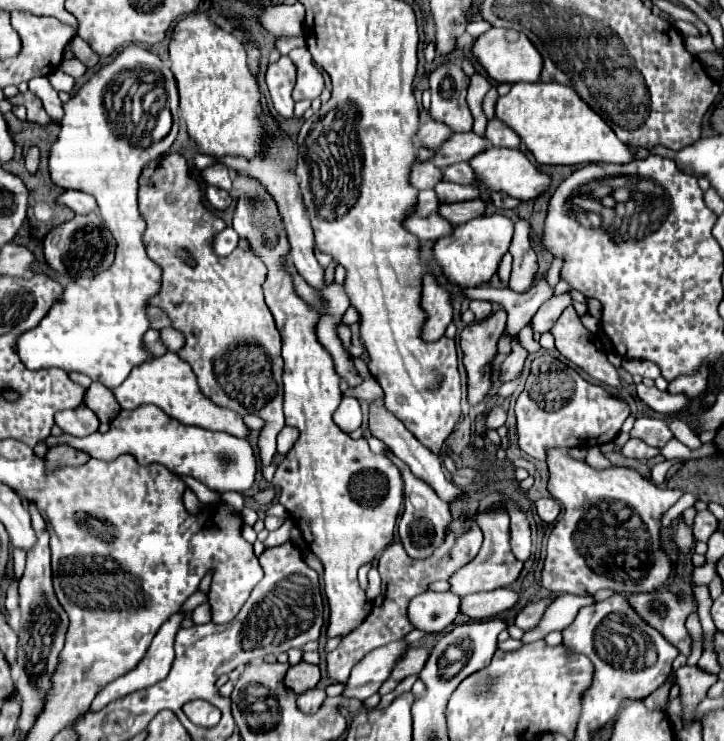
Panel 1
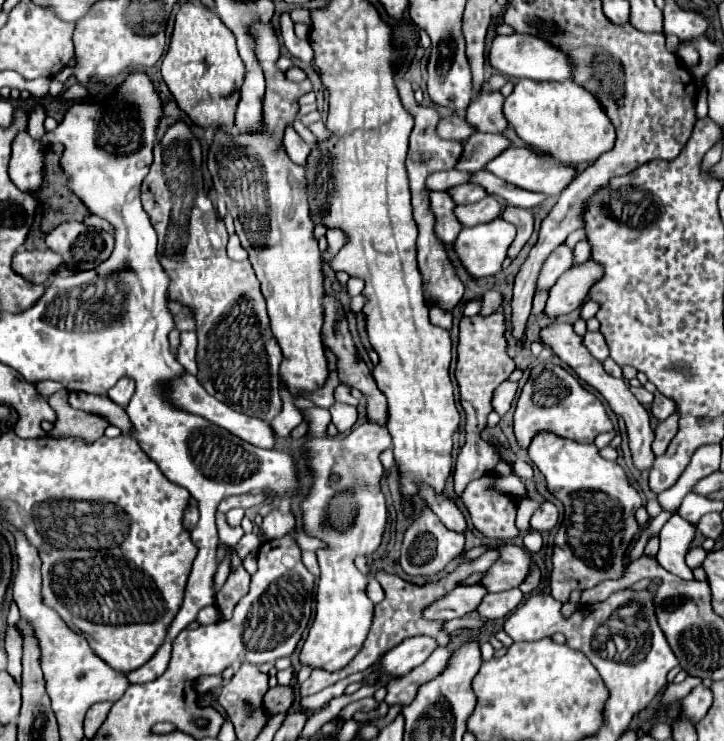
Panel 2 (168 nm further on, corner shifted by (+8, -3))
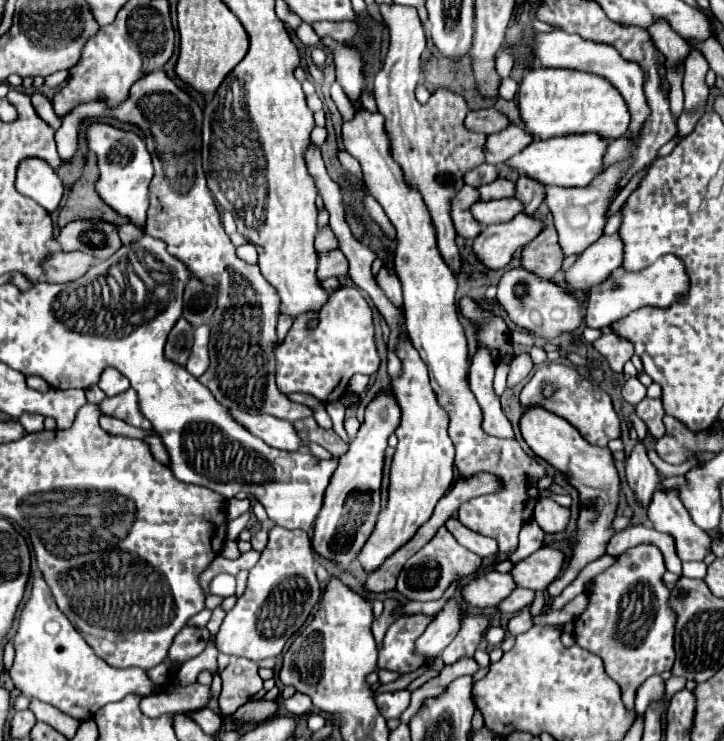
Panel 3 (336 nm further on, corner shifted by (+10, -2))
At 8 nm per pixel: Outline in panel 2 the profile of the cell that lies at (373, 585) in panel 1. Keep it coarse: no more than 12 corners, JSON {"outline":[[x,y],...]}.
{"outline":[[369,576],[367,596],[371,602],[383,600],[381,584]]}

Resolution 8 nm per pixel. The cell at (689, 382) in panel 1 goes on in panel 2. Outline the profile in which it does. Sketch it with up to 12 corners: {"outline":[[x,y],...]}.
{"outline":[[655,392],[651,414],[665,420],[675,412],[675,400]]}

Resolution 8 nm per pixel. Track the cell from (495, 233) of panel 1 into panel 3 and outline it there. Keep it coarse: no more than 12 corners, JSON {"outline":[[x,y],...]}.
{"outline":[[521,213],[509,223],[483,227],[473,243],[489,269],[509,265],[531,243],[541,219]]}

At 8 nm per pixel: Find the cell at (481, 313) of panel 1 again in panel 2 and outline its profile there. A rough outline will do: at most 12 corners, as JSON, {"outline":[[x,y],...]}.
{"outline":[[489,290],[481,298],[479,316],[489,316],[501,306],[501,292]]}

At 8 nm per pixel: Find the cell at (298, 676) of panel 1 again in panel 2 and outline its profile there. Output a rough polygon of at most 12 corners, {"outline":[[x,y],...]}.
{"outline":[[293,686],[269,688],[263,702],[269,714],[287,712],[295,700]]}

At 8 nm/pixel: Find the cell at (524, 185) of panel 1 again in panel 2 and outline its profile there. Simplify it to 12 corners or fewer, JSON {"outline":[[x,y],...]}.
{"outline":[[527,146],[487,162],[497,178],[545,196],[561,194],[575,170]]}

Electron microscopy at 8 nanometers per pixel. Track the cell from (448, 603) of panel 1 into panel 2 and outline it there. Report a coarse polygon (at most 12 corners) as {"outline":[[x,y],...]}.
{"outline":[[457,586],[423,616],[443,622],[473,612],[487,590]]}

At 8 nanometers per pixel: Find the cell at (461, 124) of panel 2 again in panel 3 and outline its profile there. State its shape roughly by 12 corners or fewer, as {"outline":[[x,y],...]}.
{"outline":[[491,107],[469,111],[467,129],[491,135],[511,121]]}

